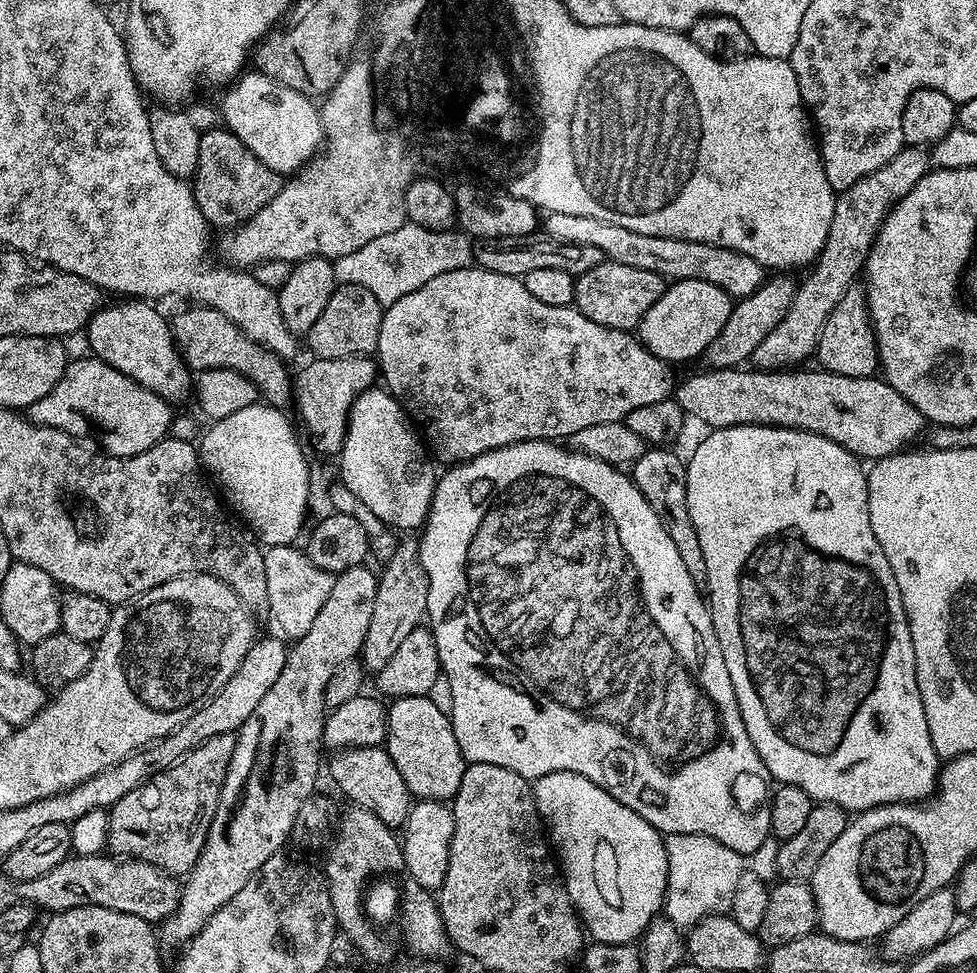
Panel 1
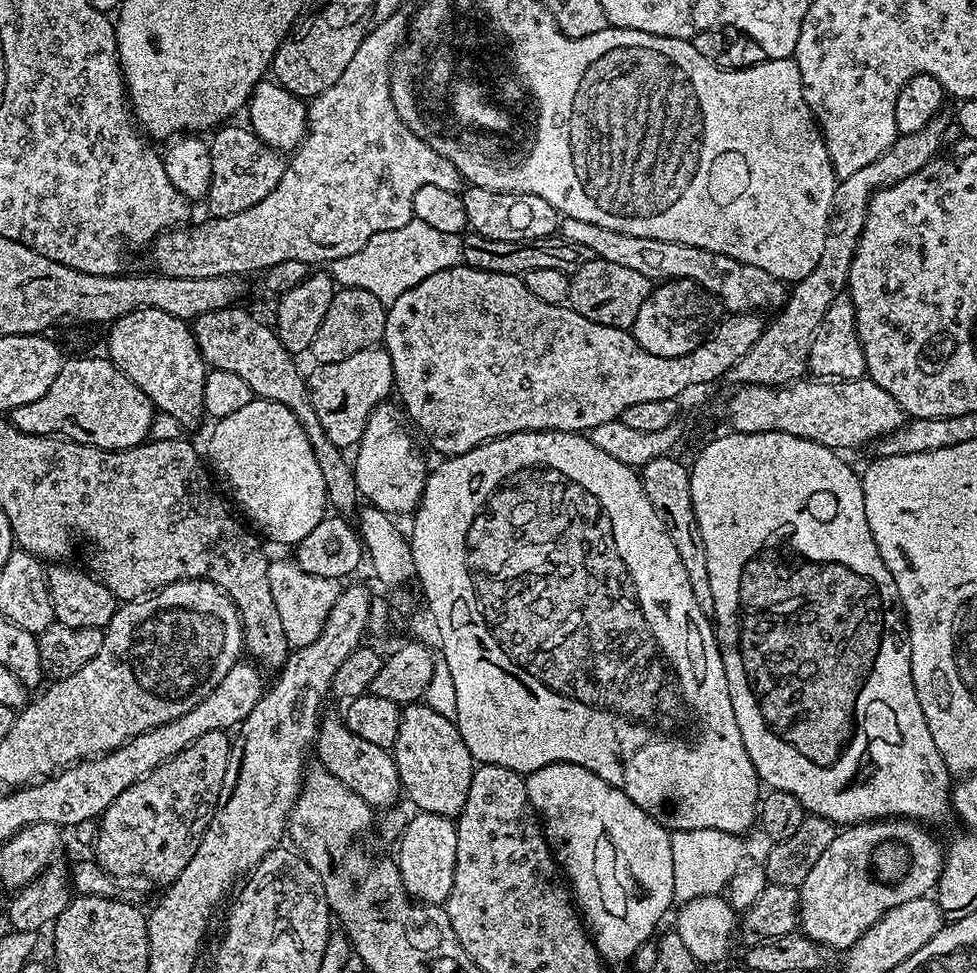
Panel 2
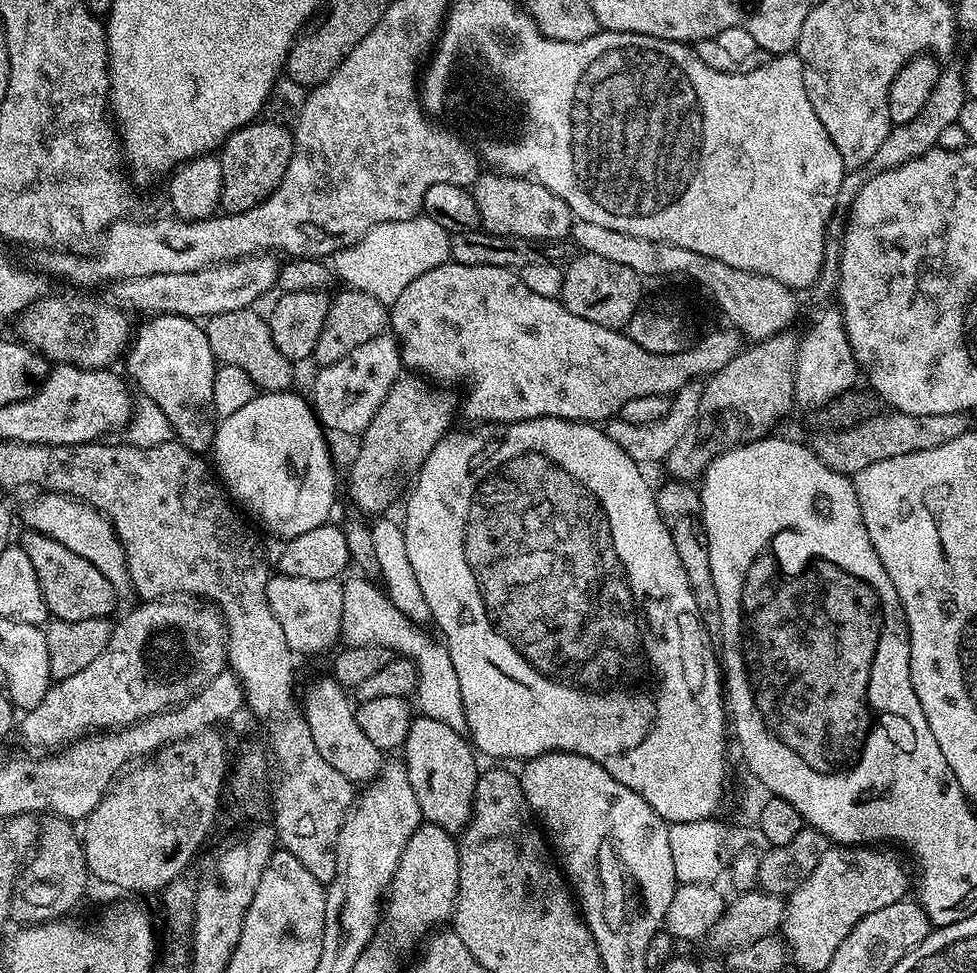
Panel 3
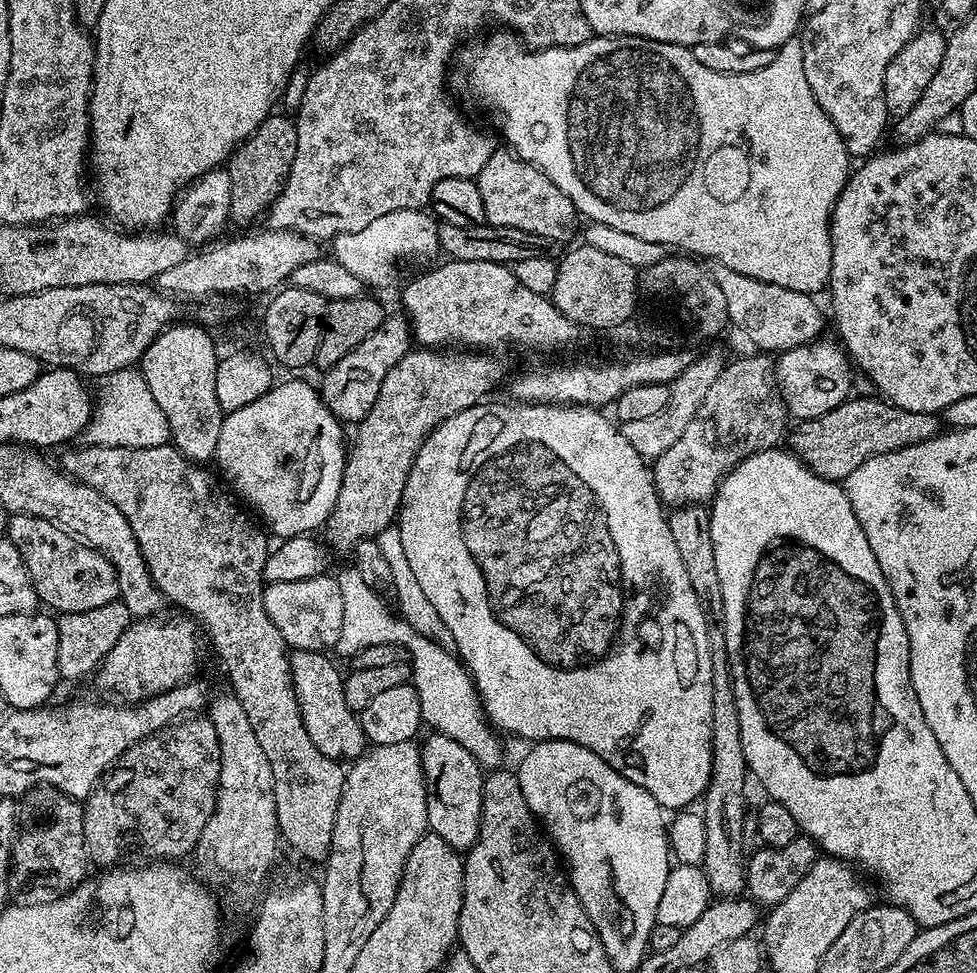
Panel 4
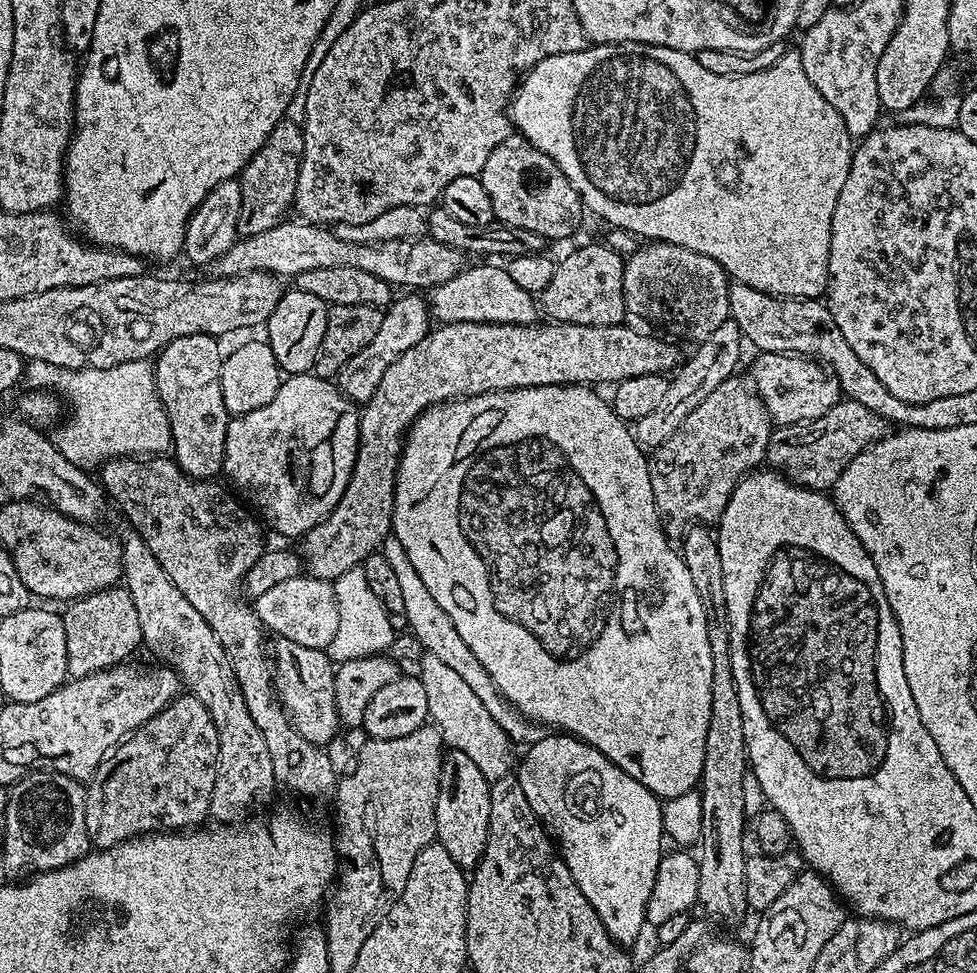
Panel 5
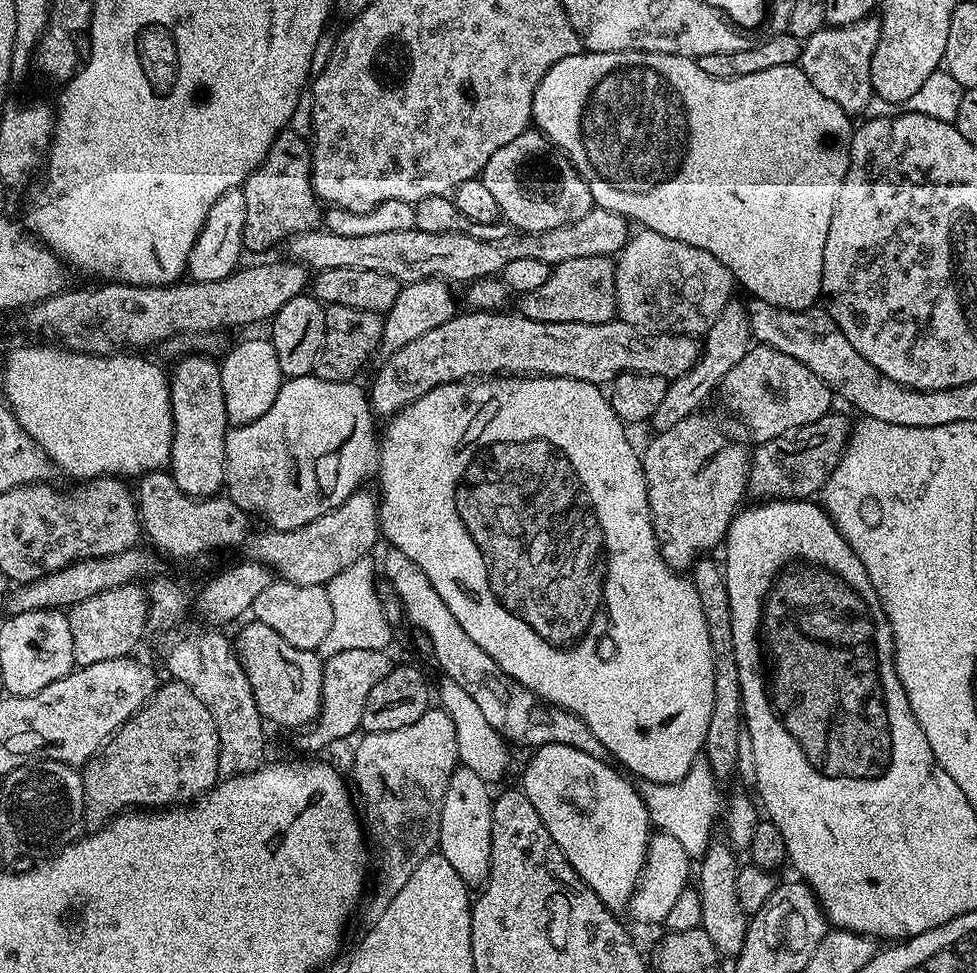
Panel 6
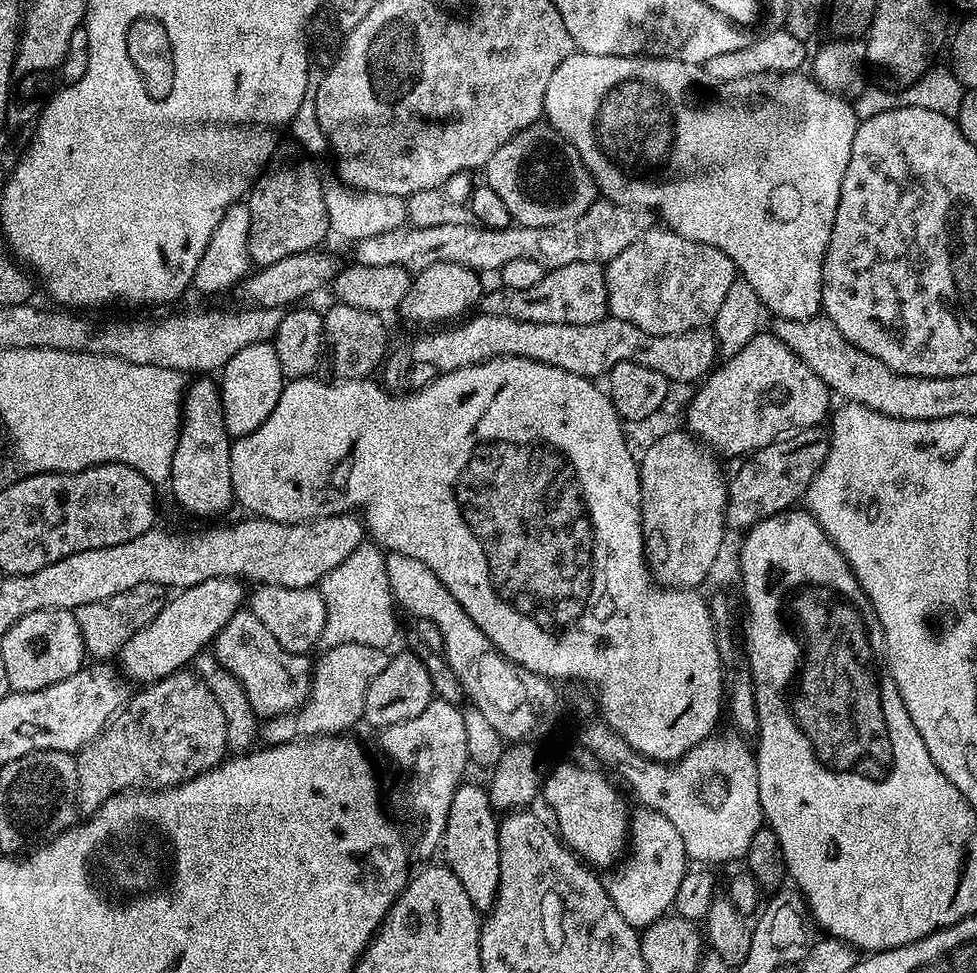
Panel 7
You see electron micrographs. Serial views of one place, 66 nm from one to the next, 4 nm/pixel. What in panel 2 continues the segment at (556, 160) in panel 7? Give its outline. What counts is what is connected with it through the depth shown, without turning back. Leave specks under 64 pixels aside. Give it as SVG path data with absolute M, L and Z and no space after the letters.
M463 189L468 228L482 238L502 238L502 242L515 240L543 240L557 235L562 219L556 208L538 196L522 192L495 192L492 189Z

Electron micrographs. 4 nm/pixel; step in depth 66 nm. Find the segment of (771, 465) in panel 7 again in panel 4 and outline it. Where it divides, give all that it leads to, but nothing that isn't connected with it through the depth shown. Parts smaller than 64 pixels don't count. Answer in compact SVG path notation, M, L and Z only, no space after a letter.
M849 398L839 404L830 414L822 414L818 420L799 421L791 429L790 451L811 472L827 480L844 481L862 462L878 454L890 454L918 442L926 442L939 436L942 420L935 412L911 412L889 404L883 398L855 400Z

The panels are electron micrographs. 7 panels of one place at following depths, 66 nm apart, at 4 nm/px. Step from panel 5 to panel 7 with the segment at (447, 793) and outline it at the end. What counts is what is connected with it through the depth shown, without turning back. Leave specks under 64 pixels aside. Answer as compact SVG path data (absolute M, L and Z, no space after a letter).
M461 783L450 802L450 814L446 818L446 830L442 841L442 856L444 852L443 863L456 875L458 882L462 882L462 890L466 890L466 894L470 897L470 902L476 911L484 914L496 903L496 895L498 894L498 878L500 877L498 830L500 826L497 813L493 809L492 803L488 801L487 791L481 785L479 788L476 784L468 783Z

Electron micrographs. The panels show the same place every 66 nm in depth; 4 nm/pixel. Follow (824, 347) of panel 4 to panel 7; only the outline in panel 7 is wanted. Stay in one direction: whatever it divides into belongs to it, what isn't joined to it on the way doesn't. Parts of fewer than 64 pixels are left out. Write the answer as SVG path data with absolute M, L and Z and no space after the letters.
M768 330L713 368L696 390L687 427L721 457L740 458L802 428L823 425L830 412L830 393L822 378Z

